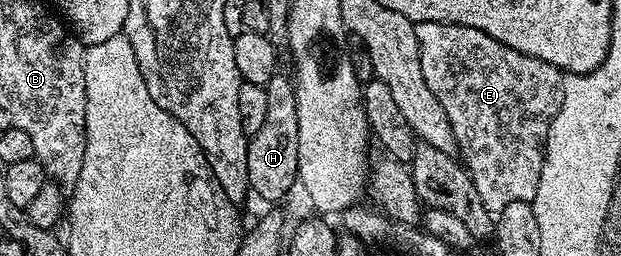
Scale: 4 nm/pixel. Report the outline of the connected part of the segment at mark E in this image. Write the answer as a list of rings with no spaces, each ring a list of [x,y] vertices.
[[[420,21],[415,25],[415,34],[421,55],[421,75],[425,75],[429,91],[445,107],[445,115],[449,115],[458,156],[471,174],[481,203],[485,203],[492,215],[497,215],[509,203],[534,201],[549,127],[557,111],[561,111],[564,74],[551,63],[513,51],[513,47],[493,39],[493,35],[485,35],[485,31],[477,31],[477,27]]]

